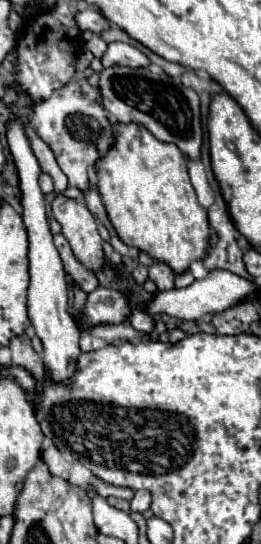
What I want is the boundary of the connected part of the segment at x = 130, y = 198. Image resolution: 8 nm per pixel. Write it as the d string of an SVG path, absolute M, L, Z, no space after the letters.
M116 123L114 125L114 145L110 147L108 155L96 163L96 175L98 175L98 191L102 197L102 203L106 207L106 213L118 233L118 237L144 253L148 253L152 259L168 263L172 267L174 275L182 275L188 271L192 261L202 261L210 247L210 223L206 209L196 201L196 193L192 189L186 157L180 153L180 149L174 143L162 143L158 141L146 127L136 123Z

